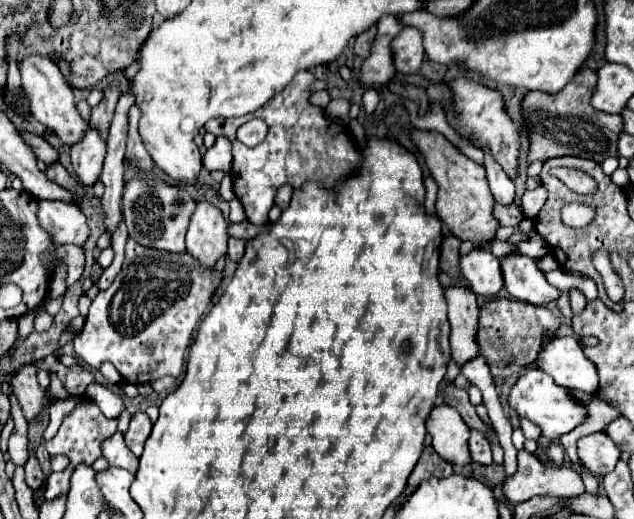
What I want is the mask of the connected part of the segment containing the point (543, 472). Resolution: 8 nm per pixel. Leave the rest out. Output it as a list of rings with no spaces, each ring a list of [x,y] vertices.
[[[518,451],[518,469],[504,479],[502,491],[510,503],[522,503],[536,495],[576,497],[584,493],[584,485],[574,469],[546,465],[536,455]]]

